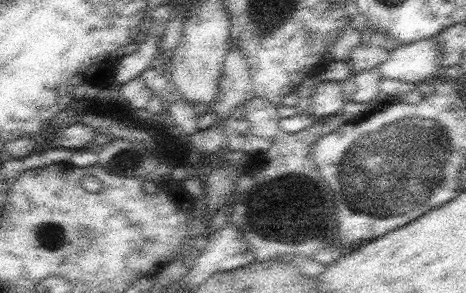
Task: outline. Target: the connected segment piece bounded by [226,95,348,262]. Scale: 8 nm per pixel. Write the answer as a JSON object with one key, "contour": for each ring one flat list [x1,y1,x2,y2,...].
{"contour":[[256,95,246,102,243,115,250,130,256,136,272,140,273,145,264,152,253,153,245,165,246,173,240,173,237,178,232,211,226,224,234,224,242,230,258,262,287,254,310,261,318,252,334,244,338,223,335,196,314,162,313,146,348,120,342,114,334,114,326,117,322,123,314,123,295,133,286,133,280,128,281,106]]}

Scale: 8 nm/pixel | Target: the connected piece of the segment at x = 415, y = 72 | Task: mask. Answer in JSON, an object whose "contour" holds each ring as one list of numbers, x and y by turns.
{"contour":[[437,35,412,44,400,45,392,50,391,55,376,66,381,80,394,79,415,85,431,81,441,73,443,48]]}

